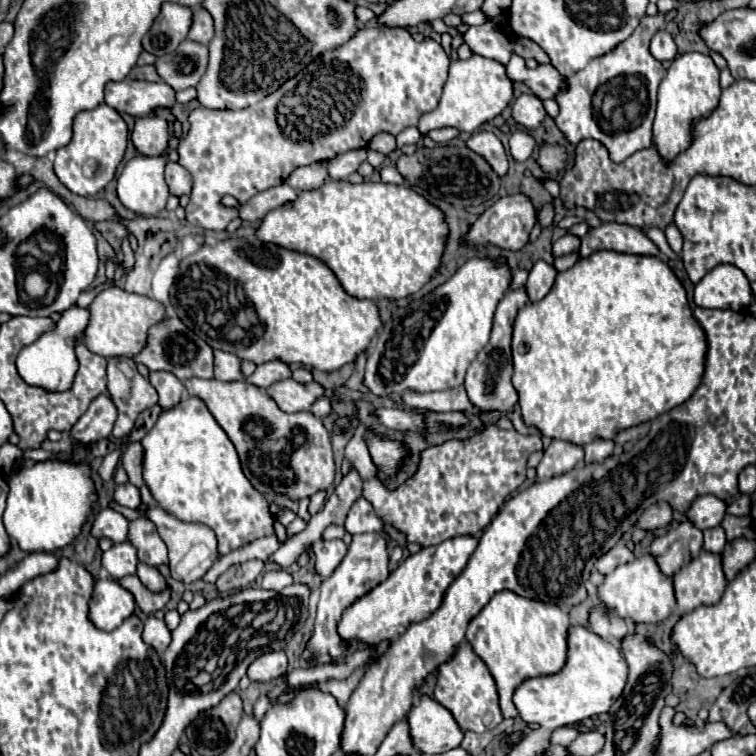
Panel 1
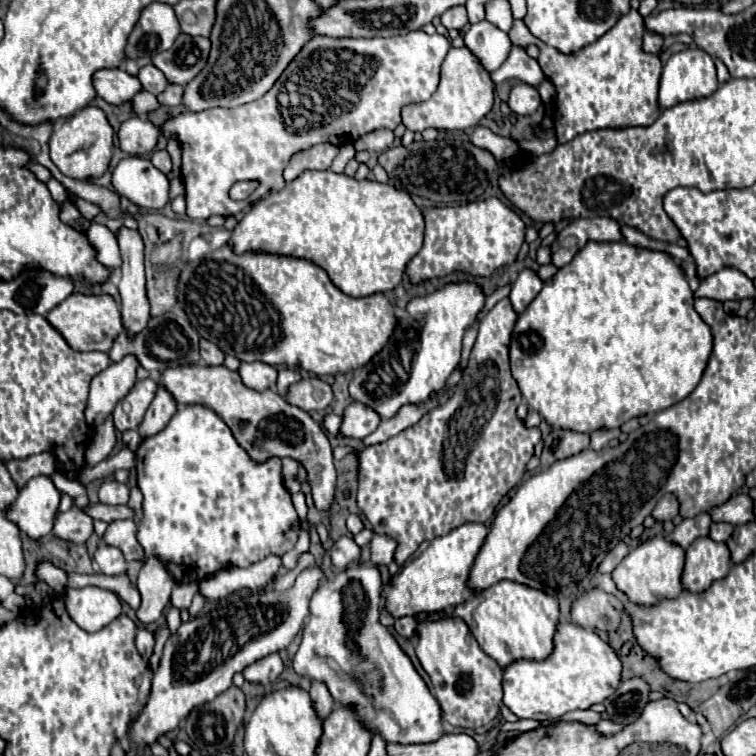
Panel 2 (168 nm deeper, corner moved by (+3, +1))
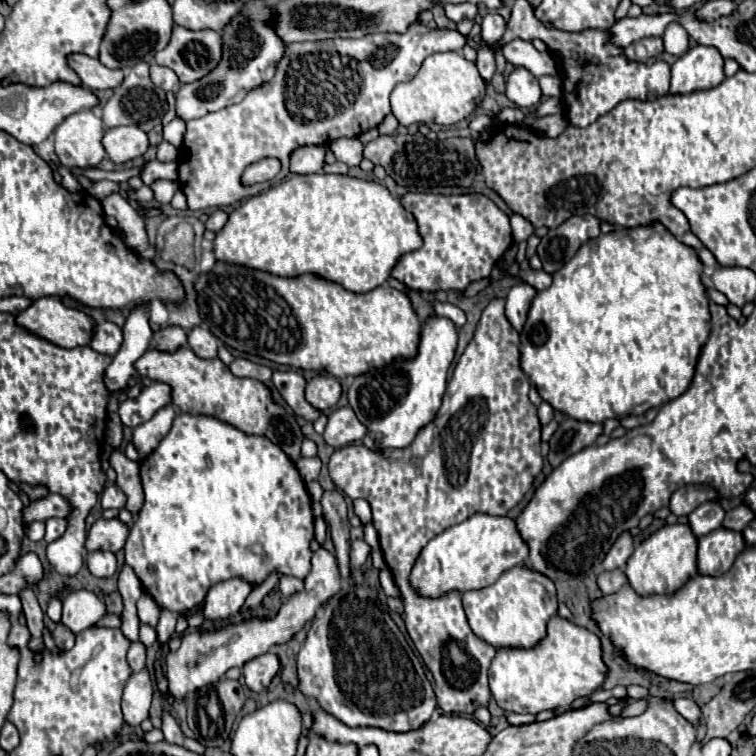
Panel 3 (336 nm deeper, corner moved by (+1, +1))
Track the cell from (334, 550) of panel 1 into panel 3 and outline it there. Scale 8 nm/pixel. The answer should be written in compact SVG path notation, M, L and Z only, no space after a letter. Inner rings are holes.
M353 540L353 542L351 542L351 554L349 554L351 566L353 566L353 568L363 566L365 560L367 560L367 556L369 556L369 550L371 550L371 548L365 544L365 540Z

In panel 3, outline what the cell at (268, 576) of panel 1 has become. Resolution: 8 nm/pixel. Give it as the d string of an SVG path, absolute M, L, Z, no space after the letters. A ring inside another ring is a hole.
M283 576L279 582L279 590L283 596L291 596L295 592L299 592L303 588L303 580L295 578L295 576Z

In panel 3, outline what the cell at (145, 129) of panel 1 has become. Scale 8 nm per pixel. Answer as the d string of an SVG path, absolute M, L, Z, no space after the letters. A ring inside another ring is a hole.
M117 126L107 128L103 146L115 164L123 164L143 156L149 148L149 138L147 132L143 132L139 126Z

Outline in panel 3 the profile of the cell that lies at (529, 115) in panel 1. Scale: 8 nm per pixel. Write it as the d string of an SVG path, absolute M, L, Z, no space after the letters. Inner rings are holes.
M515 68L509 78L507 78L507 98L519 106L519 108L535 108L541 102L541 88L537 78L523 70L523 68Z

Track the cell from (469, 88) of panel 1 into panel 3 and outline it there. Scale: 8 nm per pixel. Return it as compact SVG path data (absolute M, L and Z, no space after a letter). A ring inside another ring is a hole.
M441 52L429 56L419 74L405 84L399 84L391 94L391 108L399 124L439 124L453 126L469 118L485 98L485 82L477 72L475 62L463 58L459 52Z

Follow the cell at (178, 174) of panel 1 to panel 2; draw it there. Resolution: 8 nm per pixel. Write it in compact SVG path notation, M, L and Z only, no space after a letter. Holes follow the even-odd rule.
M155 150L151 154L151 162L155 168L159 168L163 174L167 174L171 170L171 158L167 154L167 150Z

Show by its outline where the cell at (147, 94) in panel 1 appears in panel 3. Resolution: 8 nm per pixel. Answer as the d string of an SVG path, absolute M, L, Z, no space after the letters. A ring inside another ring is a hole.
M71 54L69 66L77 72L81 82L91 90L115 90L123 84L123 70L107 68L95 58L87 58L85 54Z

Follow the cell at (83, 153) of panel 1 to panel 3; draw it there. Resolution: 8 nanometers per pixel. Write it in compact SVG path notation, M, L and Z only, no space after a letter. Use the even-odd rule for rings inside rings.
M93 110L67 116L55 130L53 142L57 158L67 168L95 168L105 156L103 122Z

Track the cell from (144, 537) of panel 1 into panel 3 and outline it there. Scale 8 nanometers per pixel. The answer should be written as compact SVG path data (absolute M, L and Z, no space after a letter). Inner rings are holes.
M99 518L87 534L85 548L89 552L109 550L109 552L117 554L119 550L123 550L125 542L127 542L127 536L129 536L129 526L125 522L121 522L119 518L113 518L113 520Z

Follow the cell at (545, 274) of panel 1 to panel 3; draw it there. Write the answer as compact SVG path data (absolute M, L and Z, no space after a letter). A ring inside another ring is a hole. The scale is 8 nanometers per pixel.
M525 282L515 284L507 294L505 314L507 314L507 320L513 324L513 328L519 330L519 332L523 328L523 322L527 318L527 310L529 310L531 300L533 300L535 294L537 294L537 290L533 286L525 284Z

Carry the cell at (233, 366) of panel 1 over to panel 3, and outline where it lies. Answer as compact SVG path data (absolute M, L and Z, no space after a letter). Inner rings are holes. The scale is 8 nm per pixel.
M197 326L189 332L189 346L199 358L217 358L219 342L205 326Z

